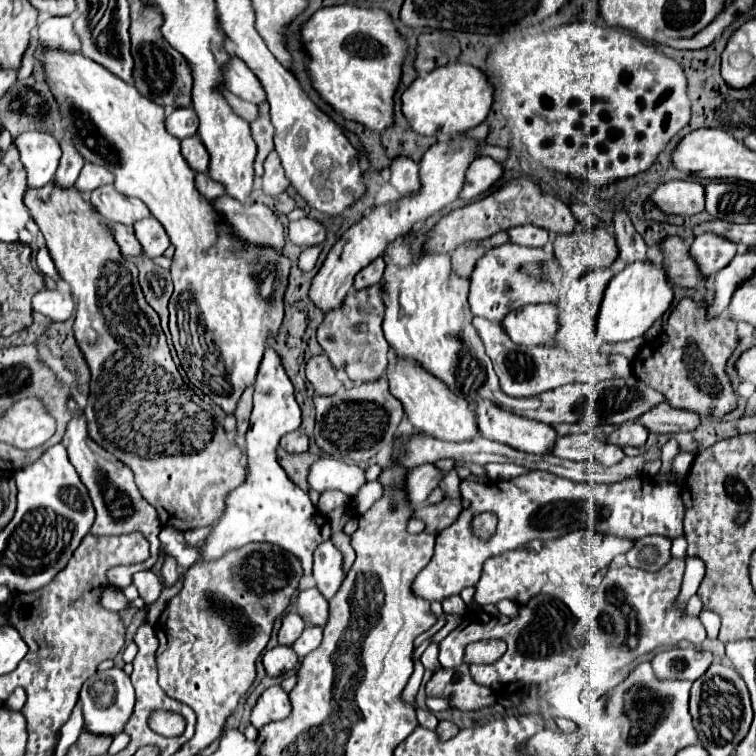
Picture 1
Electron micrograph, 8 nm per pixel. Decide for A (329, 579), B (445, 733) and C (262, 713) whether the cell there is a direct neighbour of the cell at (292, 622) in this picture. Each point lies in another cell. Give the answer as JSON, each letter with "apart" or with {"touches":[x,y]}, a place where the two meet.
{"A":"apart","B":"apart","C":"apart"}

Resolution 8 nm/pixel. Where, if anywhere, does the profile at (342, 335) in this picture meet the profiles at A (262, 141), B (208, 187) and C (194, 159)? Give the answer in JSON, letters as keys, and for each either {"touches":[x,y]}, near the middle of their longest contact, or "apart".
{"A":"apart","B":"apart","C":"apart"}

